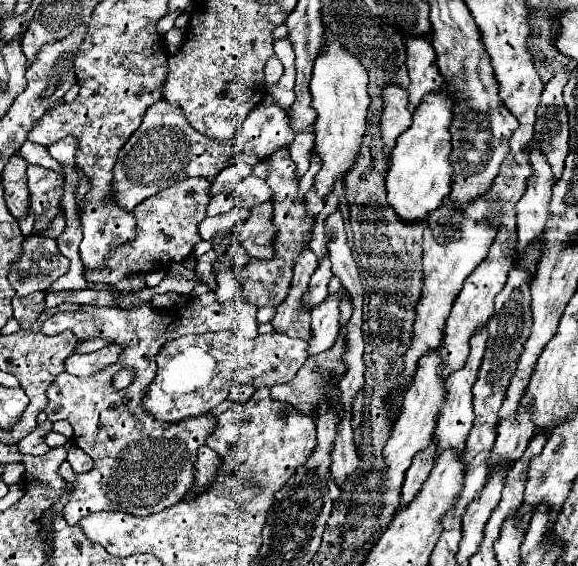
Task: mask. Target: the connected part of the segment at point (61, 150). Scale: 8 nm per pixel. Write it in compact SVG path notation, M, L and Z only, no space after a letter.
M67 136L67 138L59 140L57 144L51 144L49 146L49 154L55 160L59 160L61 164L69 164L73 168L77 168L75 166L75 150L77 150L77 140L71 138L71 136Z

